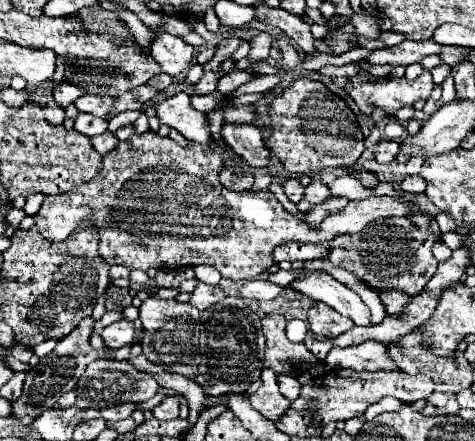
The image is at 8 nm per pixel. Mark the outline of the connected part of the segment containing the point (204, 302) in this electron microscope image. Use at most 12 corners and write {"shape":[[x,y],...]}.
{"shape":[[199,282],[191,304],[205,310],[225,298],[219,286]]}

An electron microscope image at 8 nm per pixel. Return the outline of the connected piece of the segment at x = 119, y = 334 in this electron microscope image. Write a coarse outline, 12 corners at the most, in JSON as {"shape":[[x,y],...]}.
{"shape":[[125,318],[105,326],[101,336],[113,350],[131,344],[135,324]]}

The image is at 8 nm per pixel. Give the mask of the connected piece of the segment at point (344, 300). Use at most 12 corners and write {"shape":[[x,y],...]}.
{"shape":[[303,270],[291,288],[369,326],[363,300],[327,272]]}

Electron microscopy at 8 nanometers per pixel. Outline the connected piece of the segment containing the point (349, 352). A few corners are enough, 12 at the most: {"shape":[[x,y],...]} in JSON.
{"shape":[[377,340],[333,348],[325,364],[351,370],[399,370]]}

